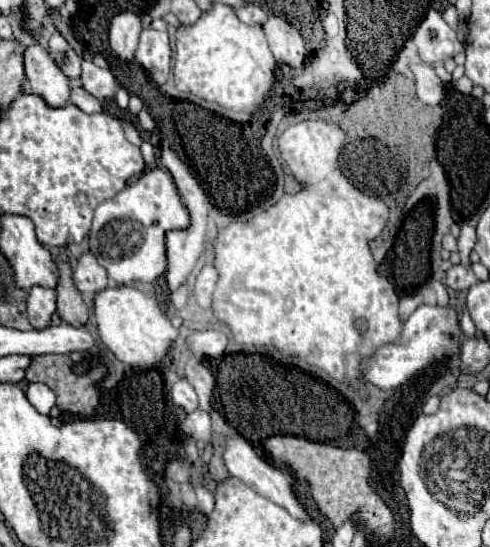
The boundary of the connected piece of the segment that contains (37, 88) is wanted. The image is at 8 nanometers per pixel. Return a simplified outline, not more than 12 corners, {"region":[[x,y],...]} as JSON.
{"region":[[40,43],[24,49],[32,93],[52,107],[68,101],[70,79]]}

